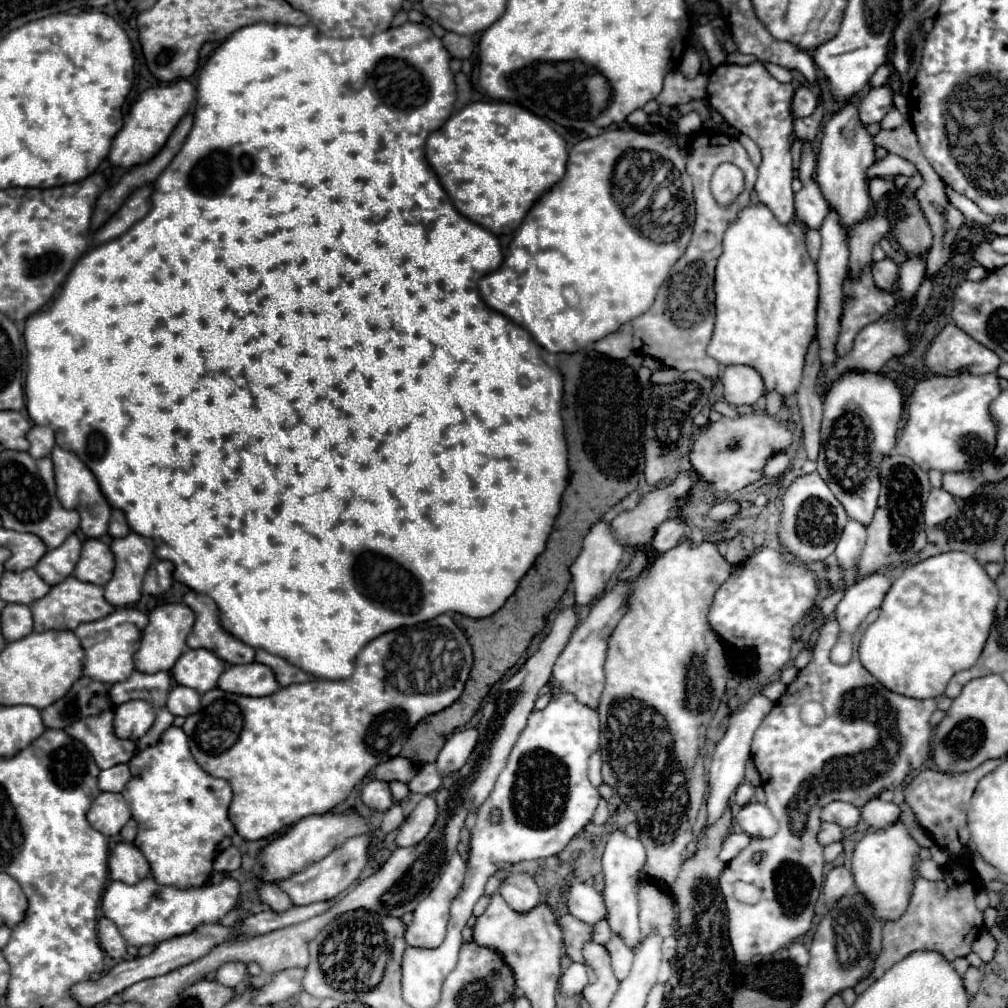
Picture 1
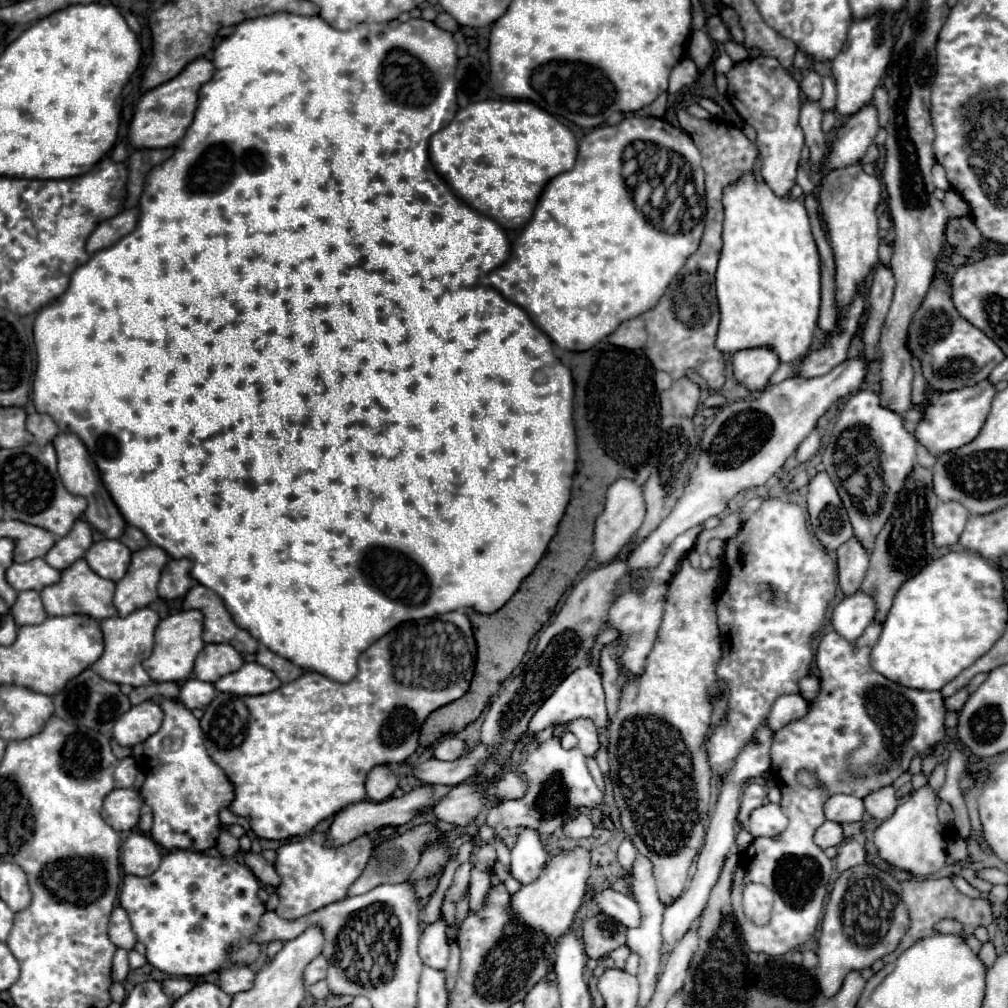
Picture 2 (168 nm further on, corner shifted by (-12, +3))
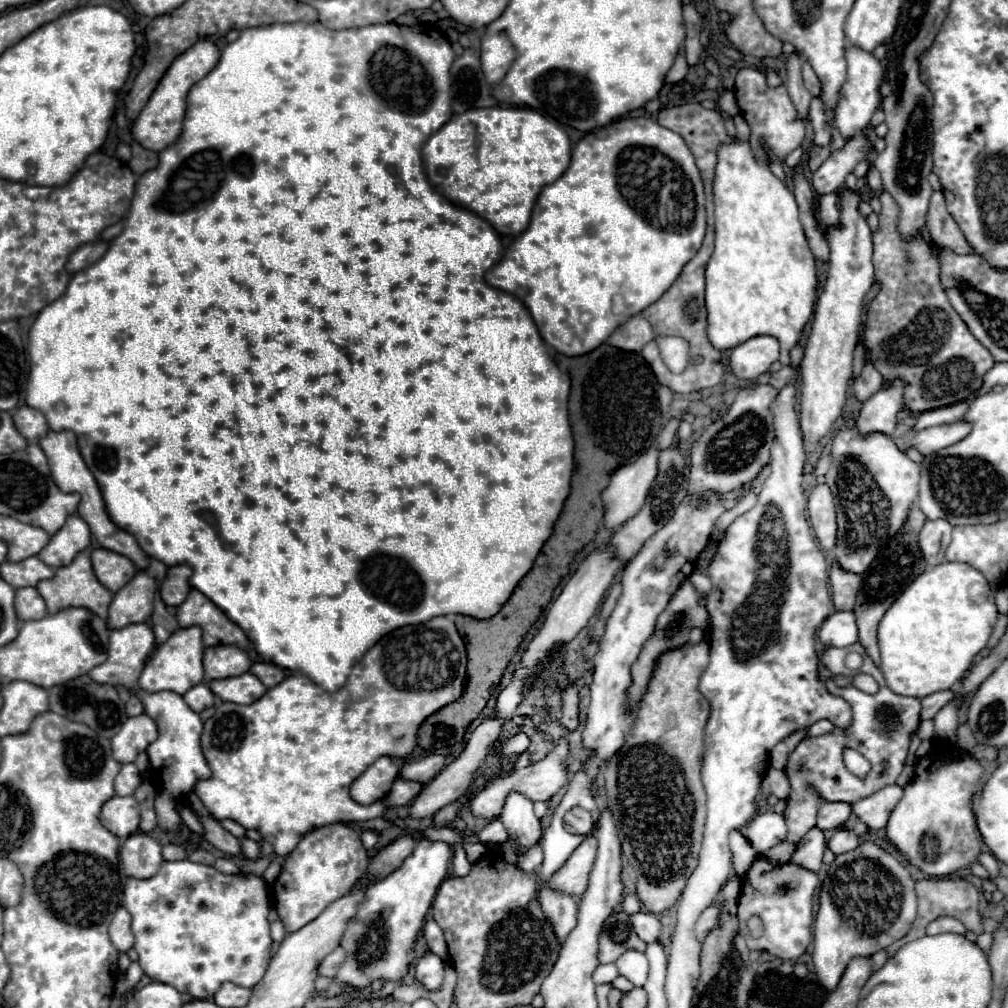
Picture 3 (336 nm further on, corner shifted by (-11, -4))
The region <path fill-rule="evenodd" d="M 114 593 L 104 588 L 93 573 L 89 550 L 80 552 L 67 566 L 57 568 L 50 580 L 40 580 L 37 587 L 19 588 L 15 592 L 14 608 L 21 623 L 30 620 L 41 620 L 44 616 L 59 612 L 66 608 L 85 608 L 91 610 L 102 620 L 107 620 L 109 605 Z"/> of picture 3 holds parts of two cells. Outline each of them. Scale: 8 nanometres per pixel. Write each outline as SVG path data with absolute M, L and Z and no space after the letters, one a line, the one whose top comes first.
M89 550L77 554L71 564L57 568L50 580L40 580L37 590L45 600L48 615L59 612L60 609L85 608L102 617L102 620L107 620L109 605L114 597L114 593L104 588L95 577Z
M37 587L19 588L15 592L14 608L21 623L41 620L48 615L45 600L39 595Z

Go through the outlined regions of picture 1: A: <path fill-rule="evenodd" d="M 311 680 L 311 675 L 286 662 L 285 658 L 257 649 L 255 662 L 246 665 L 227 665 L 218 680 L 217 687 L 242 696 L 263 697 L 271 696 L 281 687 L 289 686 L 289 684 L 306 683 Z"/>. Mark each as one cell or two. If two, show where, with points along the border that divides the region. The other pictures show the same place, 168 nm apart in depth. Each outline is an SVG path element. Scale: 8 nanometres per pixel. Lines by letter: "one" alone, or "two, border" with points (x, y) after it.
A: two, border (255, 661), (265, 663), (271, 669), (280, 687)

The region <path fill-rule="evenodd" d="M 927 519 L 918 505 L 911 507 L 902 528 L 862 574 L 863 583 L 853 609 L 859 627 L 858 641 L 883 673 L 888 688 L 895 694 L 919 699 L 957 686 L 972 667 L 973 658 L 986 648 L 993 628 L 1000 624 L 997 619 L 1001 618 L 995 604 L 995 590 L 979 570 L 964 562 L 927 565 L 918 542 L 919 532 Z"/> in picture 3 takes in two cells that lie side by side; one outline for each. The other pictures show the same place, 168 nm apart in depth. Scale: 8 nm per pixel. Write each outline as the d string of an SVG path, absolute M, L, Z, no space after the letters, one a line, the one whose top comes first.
M918 505L911 507L910 512L903 526L894 538L888 540L884 545L869 569L862 574L863 583L860 585L857 593L853 612L856 616L856 624L859 627L859 643L867 650L868 656L871 656L873 662L879 667L880 665L880 648L878 646L878 628L883 615L887 612L891 604L909 587L917 576L923 574L929 567L923 558L919 549L919 532L921 532L927 516L920 511Z
M946 561L929 566L888 608L878 628L880 672L888 688L901 696L922 699L941 690L952 689L972 667L971 662L986 648L993 628L999 626L995 590L985 576L964 562Z

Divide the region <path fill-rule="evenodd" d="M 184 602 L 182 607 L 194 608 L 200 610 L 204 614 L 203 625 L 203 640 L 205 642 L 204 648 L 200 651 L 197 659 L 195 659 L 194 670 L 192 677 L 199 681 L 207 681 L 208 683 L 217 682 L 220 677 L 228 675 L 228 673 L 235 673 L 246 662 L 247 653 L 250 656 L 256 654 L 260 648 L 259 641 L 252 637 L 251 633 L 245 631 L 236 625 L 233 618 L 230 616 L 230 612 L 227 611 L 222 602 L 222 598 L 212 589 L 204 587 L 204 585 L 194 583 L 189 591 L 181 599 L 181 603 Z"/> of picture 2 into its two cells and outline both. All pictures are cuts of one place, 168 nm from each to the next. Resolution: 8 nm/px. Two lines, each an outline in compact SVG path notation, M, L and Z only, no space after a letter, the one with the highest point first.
M194 583L181 599L182 607L194 608L204 614L203 640L205 644L228 643L240 654L250 656L260 648L259 641L251 633L236 625L230 612L227 611L222 598L212 589Z
M228 643L204 644L195 659L192 677L213 684L228 673L235 673L246 660L245 655Z

